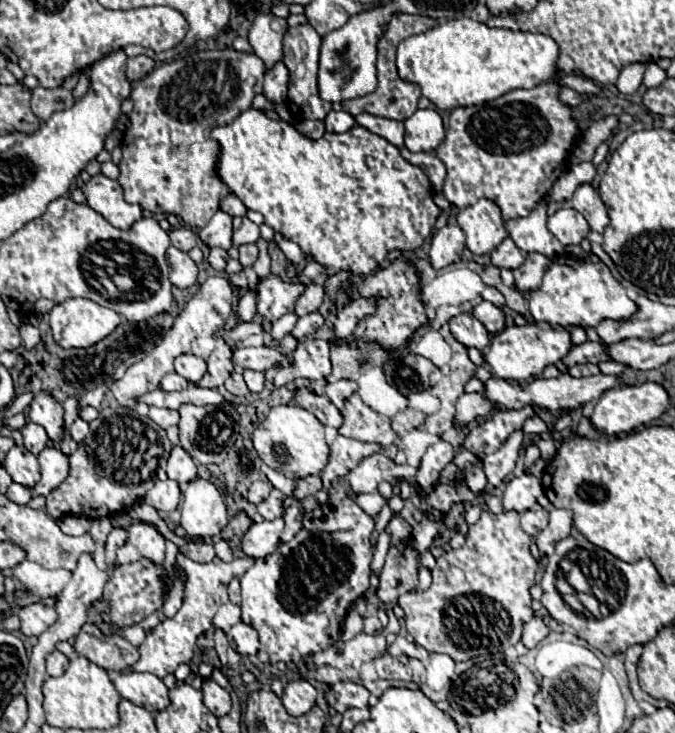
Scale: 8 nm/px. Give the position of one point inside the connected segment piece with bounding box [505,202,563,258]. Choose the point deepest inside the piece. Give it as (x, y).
(530, 234)

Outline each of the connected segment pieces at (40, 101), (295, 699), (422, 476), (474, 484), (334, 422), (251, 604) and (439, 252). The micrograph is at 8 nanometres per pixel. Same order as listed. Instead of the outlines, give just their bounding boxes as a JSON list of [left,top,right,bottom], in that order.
[[31,86,73,120],[281,680,317,716],[417,440,455,490],[461,468,487,493],[295,388,343,430],[241,500,375,664],[429,226,465,268]]

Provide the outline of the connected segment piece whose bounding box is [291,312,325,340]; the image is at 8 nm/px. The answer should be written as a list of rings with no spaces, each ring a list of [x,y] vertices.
[[[319,312],[305,314],[305,316],[301,316],[301,318],[297,320],[297,324],[295,324],[295,328],[291,330],[291,334],[293,334],[297,340],[301,340],[301,338],[305,338],[305,336],[315,334],[315,330],[323,326],[323,322],[325,322],[325,320],[323,320],[323,316],[321,316]]]

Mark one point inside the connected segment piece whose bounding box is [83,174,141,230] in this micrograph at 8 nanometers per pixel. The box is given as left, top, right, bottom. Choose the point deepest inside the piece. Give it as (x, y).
(104, 195)

